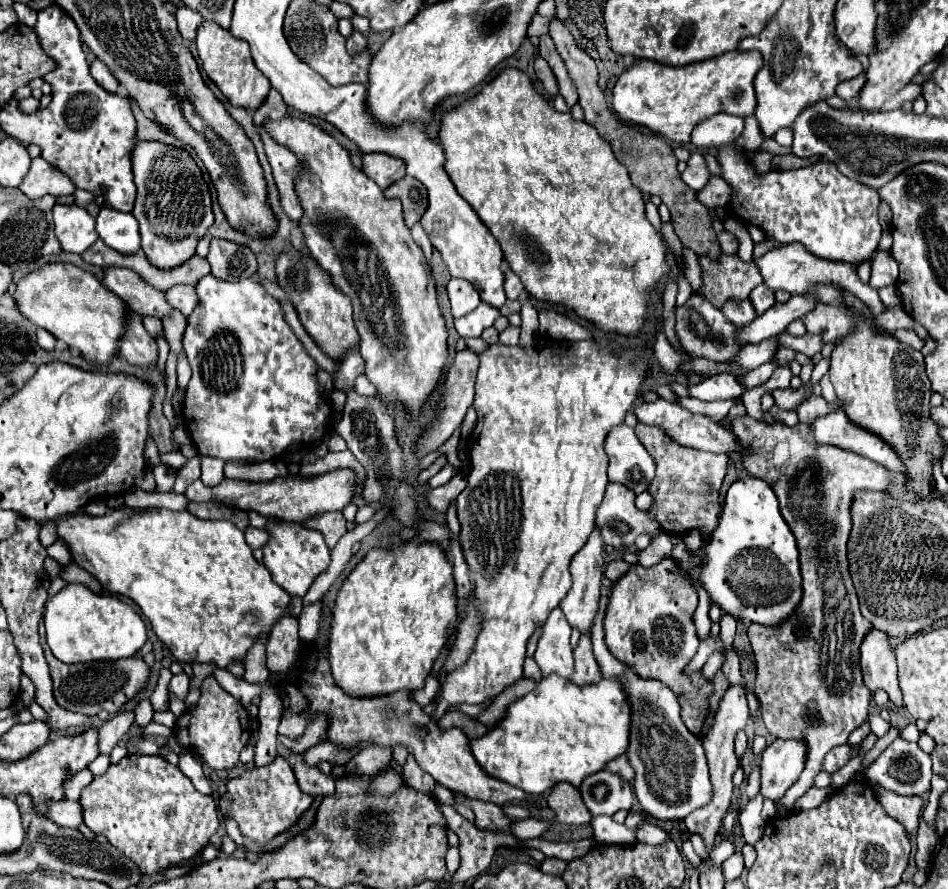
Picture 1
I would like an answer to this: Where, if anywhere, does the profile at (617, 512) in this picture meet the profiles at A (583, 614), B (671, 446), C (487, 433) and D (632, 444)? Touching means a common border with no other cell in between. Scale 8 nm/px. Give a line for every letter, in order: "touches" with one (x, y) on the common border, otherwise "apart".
A: touches (601, 538)
B: touches (655, 519)
C: touches (598, 506)
D: touches (624, 486)

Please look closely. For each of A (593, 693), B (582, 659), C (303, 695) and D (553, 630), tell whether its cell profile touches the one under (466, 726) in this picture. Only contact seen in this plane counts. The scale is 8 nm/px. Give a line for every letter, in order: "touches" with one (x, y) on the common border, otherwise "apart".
A: touches (480, 737)
B: apart
C: touches (453, 727)
D: apart

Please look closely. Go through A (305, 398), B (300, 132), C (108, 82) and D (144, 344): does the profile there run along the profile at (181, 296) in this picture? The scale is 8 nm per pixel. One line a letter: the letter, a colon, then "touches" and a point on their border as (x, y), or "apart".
A: touches (197, 304)
B: apart
C: apart
D: apart

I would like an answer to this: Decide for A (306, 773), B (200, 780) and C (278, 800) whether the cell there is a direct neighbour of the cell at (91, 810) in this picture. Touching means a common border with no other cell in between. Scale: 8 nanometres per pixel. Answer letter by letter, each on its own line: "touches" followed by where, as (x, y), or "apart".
A: apart
B: touches (192, 783)
C: touches (218, 809)

